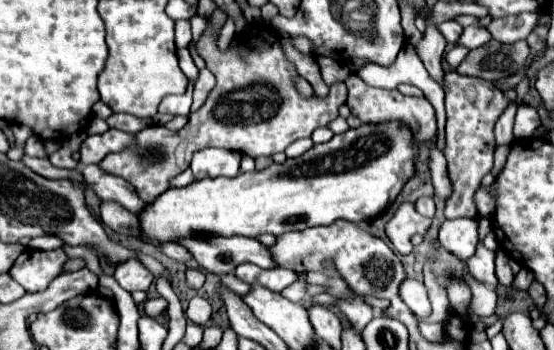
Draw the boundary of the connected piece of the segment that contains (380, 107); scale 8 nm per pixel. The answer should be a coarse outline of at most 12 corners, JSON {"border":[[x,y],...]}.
{"border":[[345,81],[347,105],[363,123],[401,119],[417,143],[437,133],[425,97]]}

